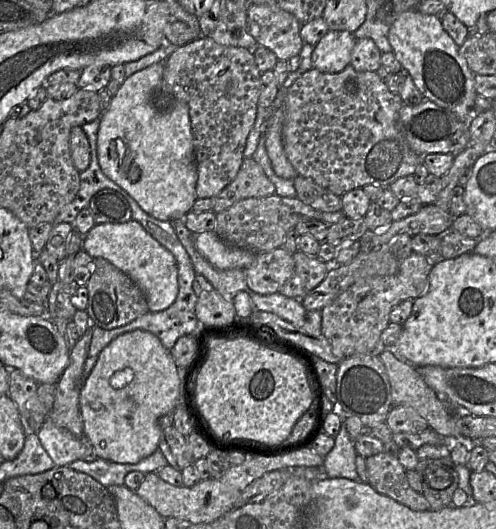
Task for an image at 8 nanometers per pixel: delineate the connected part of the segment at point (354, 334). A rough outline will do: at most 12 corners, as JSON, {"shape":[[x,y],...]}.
{"shape":[[413,252],[395,275],[360,279],[321,310],[341,359],[371,354],[393,307],[425,293]]}

